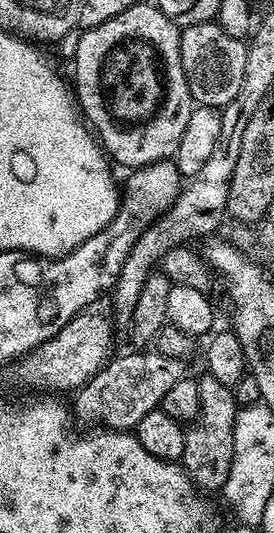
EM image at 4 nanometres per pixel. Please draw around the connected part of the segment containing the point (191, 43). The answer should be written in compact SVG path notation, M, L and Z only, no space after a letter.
M203 22L183 27L180 32L181 74L186 76L191 101L202 106L223 108L237 95L245 75L247 45L245 40L226 36L217 22Z

